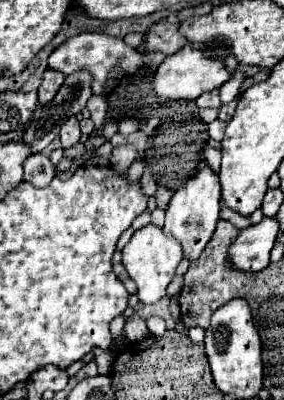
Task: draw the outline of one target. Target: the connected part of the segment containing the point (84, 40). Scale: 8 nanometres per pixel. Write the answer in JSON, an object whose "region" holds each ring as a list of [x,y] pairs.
{"region":[[[96,32],[78,34],[78,36],[68,38],[48,58],[48,68],[58,70],[62,74],[72,74],[76,70],[88,70],[90,76],[94,78],[94,86],[92,86],[94,94],[104,94],[104,80],[106,80],[108,72],[116,66],[120,66],[128,74],[134,74],[142,66],[142,54],[138,50],[130,48],[128,44],[124,44],[122,38],[114,38],[108,34],[96,34]]]}

